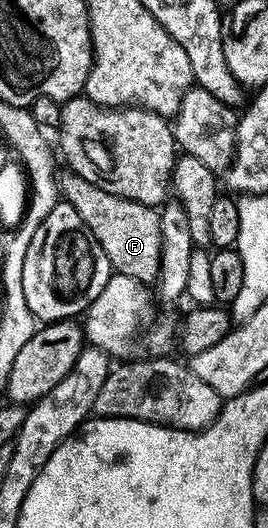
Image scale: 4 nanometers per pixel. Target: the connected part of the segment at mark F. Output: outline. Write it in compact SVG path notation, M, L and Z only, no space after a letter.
M73 174L61 177L60 196L72 206L72 210L76 210L76 214L80 214L84 226L88 226L96 242L100 242L100 250L104 250L114 272L136 278L147 286L157 281L162 257L160 212L157 207L108 194L108 190L100 190L100 186L92 186L92 182Z

